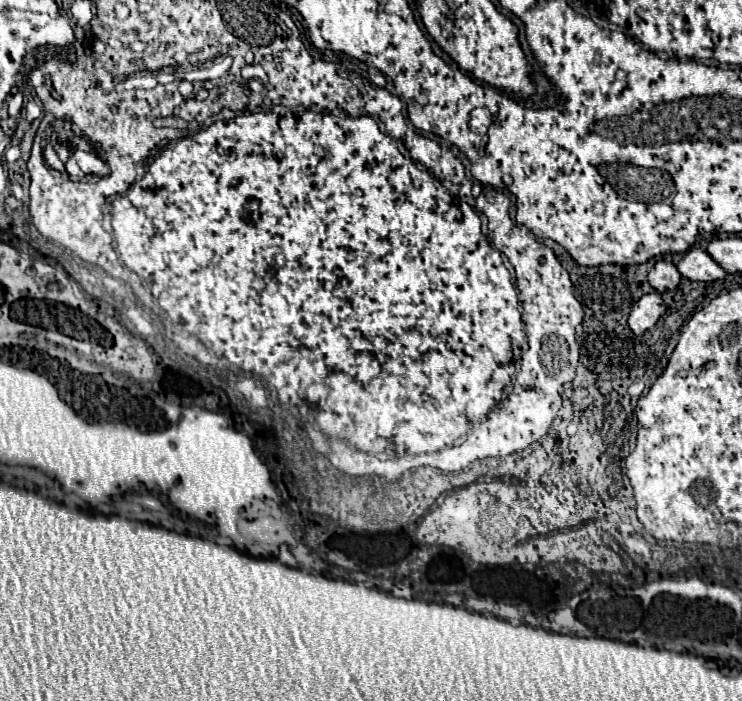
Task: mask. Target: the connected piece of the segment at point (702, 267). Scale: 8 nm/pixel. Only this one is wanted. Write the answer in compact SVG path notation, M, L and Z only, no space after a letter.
M690 248L678 262L678 272L692 282L714 282L722 280L726 272L708 256L704 248Z

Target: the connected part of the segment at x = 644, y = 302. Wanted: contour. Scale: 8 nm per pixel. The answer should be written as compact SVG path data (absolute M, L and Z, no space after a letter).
M658 292L646 294L632 306L632 312L628 316L628 328L636 336L640 336L648 328L652 328L664 312L666 312L666 304L664 304L662 296Z

